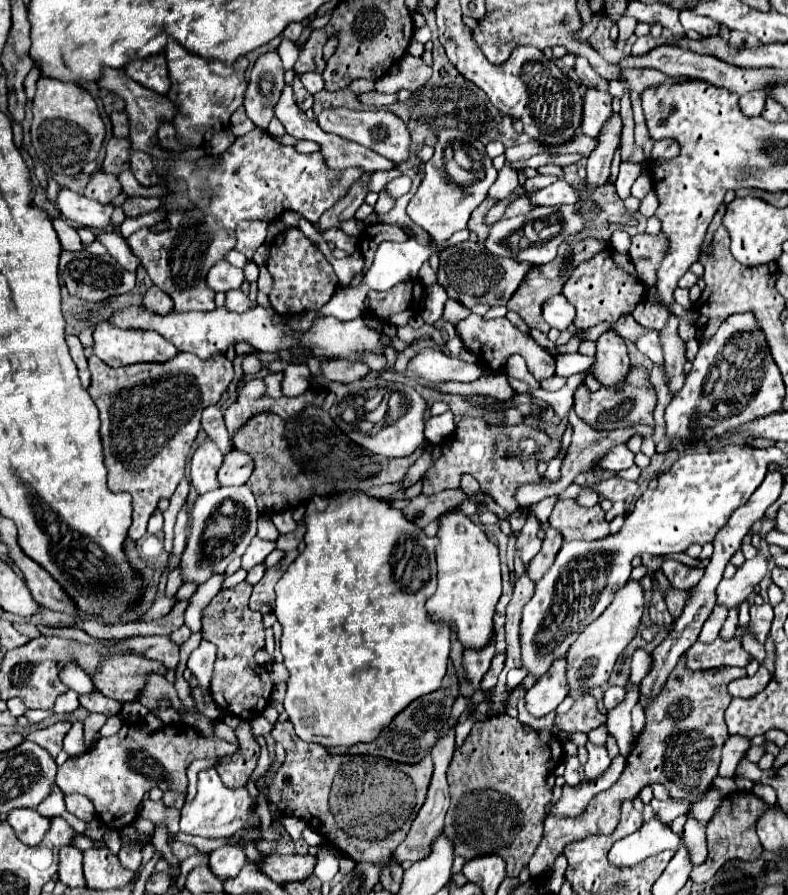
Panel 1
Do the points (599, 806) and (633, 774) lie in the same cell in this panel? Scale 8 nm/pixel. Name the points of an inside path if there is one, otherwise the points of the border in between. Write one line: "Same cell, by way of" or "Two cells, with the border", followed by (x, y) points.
Same cell, by way of (624, 793)

